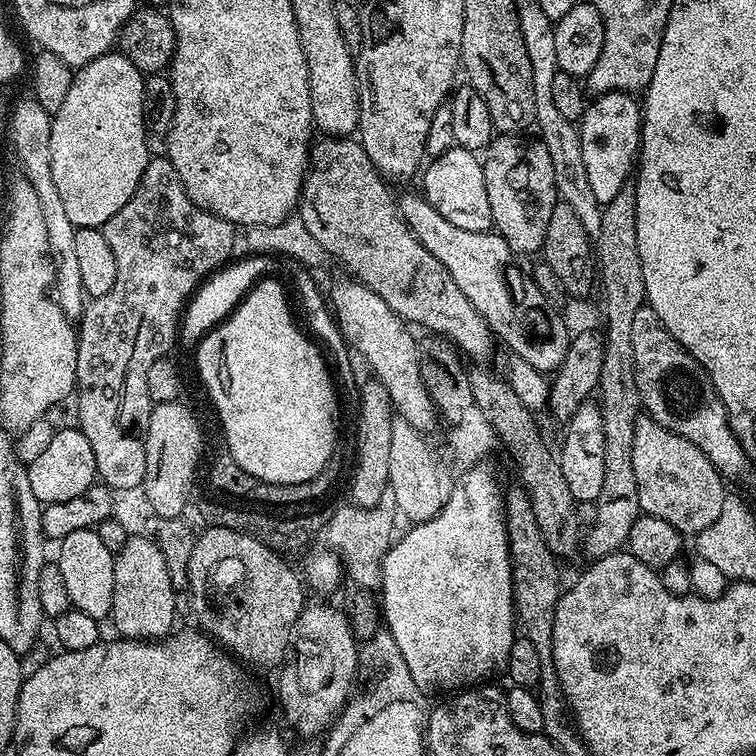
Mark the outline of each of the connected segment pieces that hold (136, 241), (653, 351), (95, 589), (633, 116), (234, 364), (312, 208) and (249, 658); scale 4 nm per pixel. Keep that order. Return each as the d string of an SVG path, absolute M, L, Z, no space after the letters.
M160 154L160 156L153 155L149 159L146 170L138 182L138 190L134 190L130 202L126 202L126 206L122 206L122 210L118 210L118 214L114 214L114 218L106 221L102 231L106 242L110 242L110 250L114 250L114 262L118 265L118 278L114 278L114 286L110 286L110 291L107 294L91 297L85 303L84 313L80 315L78 335L76 338L78 362L76 363L76 391L74 393L74 401L76 400L76 416L80 419L78 421L80 432L86 434L86 439L90 442L90 450L94 450L97 477L109 489L121 490L143 485L144 479L146 478L146 442L144 441L144 435L148 429L150 414L154 407L150 394L146 390L146 373L150 371L150 366L154 366L154 362L165 359L171 353L168 351L171 350L172 343L175 340L177 343L178 325L181 323L182 313L185 311L190 297L200 288L202 281L213 275L221 266L229 263L230 257L228 255L231 254L232 247L236 244L237 229L230 221L218 218L214 214L210 214L206 210L199 208L186 194L186 190L178 178L178 170L174 170L174 166L169 162L167 155Z
M645 306L634 314L630 347L634 350L634 378L638 382L640 402L643 411L654 422L694 442L694 446L698 446L698 450L702 450L702 454L706 454L706 458L710 458L712 465L726 478L744 476L754 468L753 461L744 453L744 447L730 426L728 412L708 372L664 329L652 308Z
M83 528L74 530L74 534L66 534L64 540L59 541L60 557L58 563L62 570L62 582L66 586L68 603L73 608L82 610L82 614L90 614L90 618L104 622L112 615L112 603L114 602L114 562L116 557L110 550L106 550L106 545L102 543L102 538L98 538L95 528Z
M601 92L587 105L578 121L583 165L587 181L600 206L608 204L629 183L640 155L642 108L635 95L626 92Z
M260 284L260 288L252 292L252 300L236 313L236 320L232 320L228 328L220 328L212 340L204 344L204 352L194 352L200 376L216 403L220 424L224 427L223 439L232 444L229 453L256 482L306 482L322 471L331 458L338 439L336 392L319 351L321 349L308 336L298 334L298 329L288 324L288 312L284 312L284 300L280 300L280 288L276 288L276 284Z
M321 137L309 151L309 167L305 172L300 191L298 215L306 230L322 246L325 255L336 258L351 271L355 279L374 290L400 318L406 322L422 324L434 334L451 340L453 345L471 362L487 365L498 342L492 335L486 318L478 313L462 290L440 262L413 236L400 216L395 195L392 196L387 181L380 175L359 141L349 137Z
M209 526L205 527L202 532L195 537L193 549L190 552L186 589L188 600L192 603L192 612L196 615L197 622L200 623L197 624L199 631L211 636L241 665L249 669L250 667L274 667L275 669L285 655L288 628L306 604L306 598L304 598L306 588L297 569L295 572L284 561L287 559L281 553L244 532L241 532L239 536L232 536L232 529L226 532L214 532Z

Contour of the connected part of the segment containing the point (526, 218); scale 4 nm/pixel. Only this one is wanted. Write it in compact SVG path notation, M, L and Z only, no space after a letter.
M500 134L482 152L484 177L486 178L486 195L490 197L490 214L495 231L512 247L513 253L536 252L544 247L546 226L550 226L550 214L558 203L554 171L550 164L550 155L546 146L539 139L533 138L527 144L516 134Z

